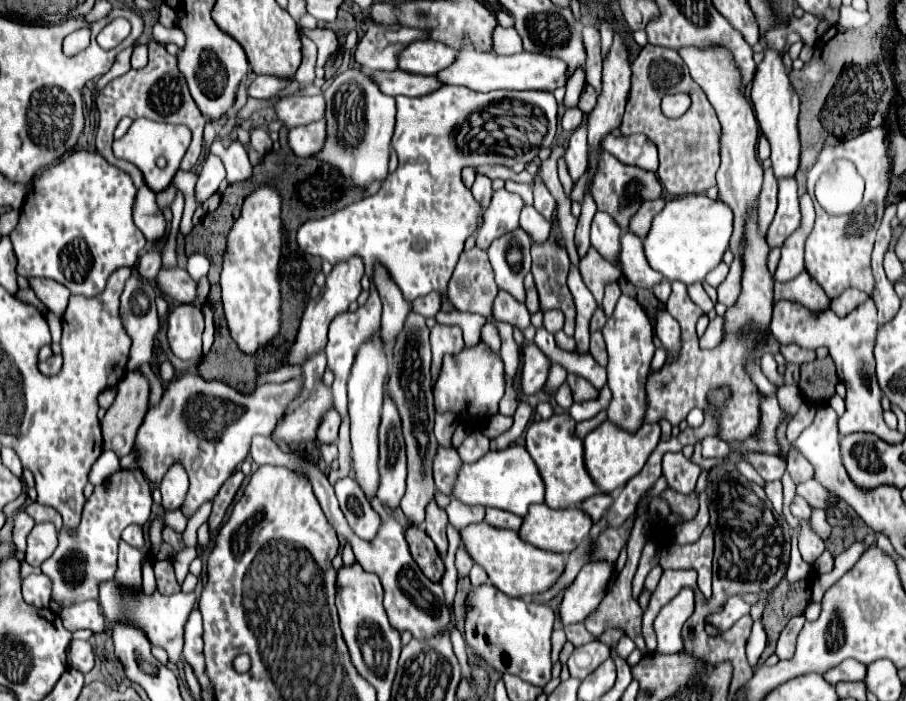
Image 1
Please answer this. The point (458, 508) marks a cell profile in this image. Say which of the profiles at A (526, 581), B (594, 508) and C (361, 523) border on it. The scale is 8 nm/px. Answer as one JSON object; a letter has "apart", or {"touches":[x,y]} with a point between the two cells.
{"A":{"touches":[471,523]},"B":"apart","C":"apart"}

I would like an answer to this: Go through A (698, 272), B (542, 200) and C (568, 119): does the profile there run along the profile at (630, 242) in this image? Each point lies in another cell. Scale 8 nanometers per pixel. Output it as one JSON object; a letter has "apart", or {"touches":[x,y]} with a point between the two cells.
{"A":{"touches":[648,262]},"B":"apart","C":"apart"}

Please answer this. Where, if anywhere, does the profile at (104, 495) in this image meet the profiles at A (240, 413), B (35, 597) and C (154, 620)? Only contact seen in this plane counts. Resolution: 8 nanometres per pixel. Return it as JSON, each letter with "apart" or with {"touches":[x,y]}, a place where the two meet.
{"A":{"touches":[142,473]},"B":{"touches":[51,583]},"C":{"touches":[99,587]}}

